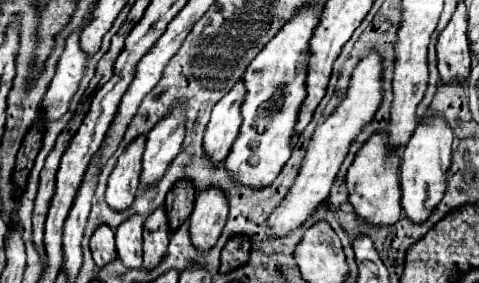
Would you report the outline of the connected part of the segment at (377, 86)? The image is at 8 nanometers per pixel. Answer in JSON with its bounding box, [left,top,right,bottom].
[268,52,382,236]

